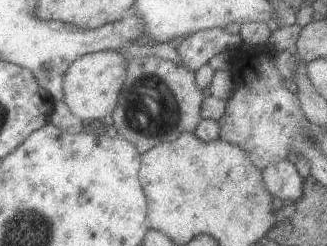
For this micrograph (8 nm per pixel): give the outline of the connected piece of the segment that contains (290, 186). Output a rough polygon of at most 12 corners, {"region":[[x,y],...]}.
{"region":[[288,159],[263,169],[274,197],[301,198],[304,178]]}

